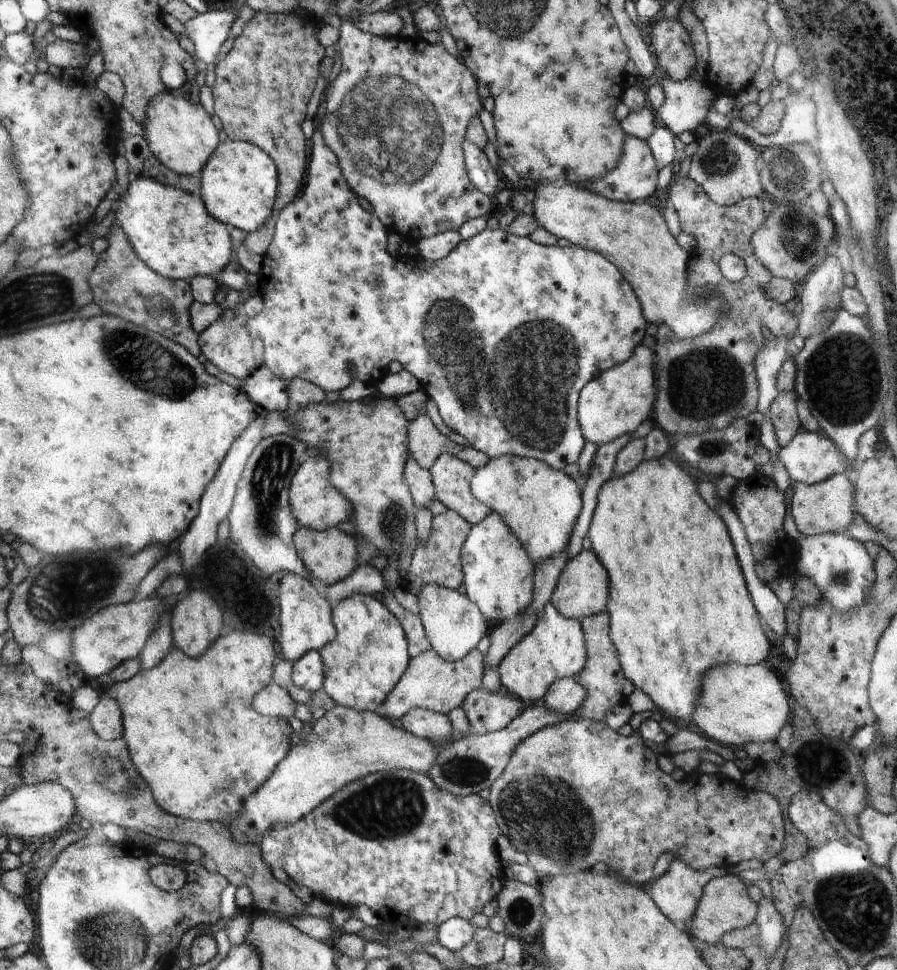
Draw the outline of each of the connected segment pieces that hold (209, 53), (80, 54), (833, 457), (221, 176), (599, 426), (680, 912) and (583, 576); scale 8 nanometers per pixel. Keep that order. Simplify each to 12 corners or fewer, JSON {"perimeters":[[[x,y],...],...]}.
{"perimeters":[[[200,13],[184,23],[196,58],[215,74],[237,14]],[[56,39],[42,55],[61,69],[84,69],[89,56],[83,42]],[[800,430],[776,456],[792,482],[819,483],[849,464],[817,432]],[[220,142],[198,175],[206,210],[251,233],[278,171],[255,144]],[[654,352],[625,363],[580,390],[583,437],[603,445],[652,416]],[[675,857],[650,896],[672,922],[694,916],[704,885],[724,867],[697,871]],[[594,550],[566,563],[550,601],[562,616],[606,611],[606,570]]]}

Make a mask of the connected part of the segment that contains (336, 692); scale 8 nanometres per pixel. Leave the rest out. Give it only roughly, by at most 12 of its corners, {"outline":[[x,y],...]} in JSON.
{"outline":[[372,595],[331,613],[336,638],[293,683],[378,712],[408,666],[405,632]]}

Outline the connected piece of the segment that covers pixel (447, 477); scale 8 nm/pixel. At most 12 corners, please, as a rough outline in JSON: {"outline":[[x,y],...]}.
{"outline":[[444,453],[435,498],[471,525],[492,512],[471,493],[471,464]]}

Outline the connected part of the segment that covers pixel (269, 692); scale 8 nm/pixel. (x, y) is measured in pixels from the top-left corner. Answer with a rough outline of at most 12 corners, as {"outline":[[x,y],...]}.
{"outline":[[273,680],[252,700],[264,716],[289,719],[296,702]]}

